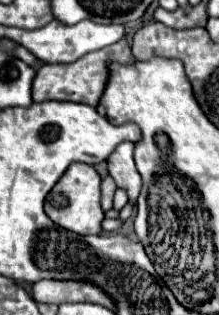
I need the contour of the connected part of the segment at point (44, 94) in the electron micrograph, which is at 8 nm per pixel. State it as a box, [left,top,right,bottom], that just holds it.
[32,39,134,107]

